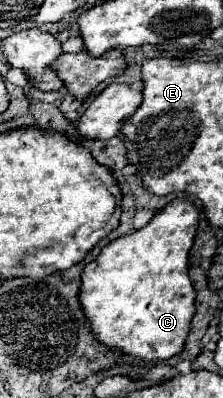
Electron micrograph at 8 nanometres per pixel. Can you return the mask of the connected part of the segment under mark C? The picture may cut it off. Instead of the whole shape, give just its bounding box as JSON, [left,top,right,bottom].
[78,199,198,363]

